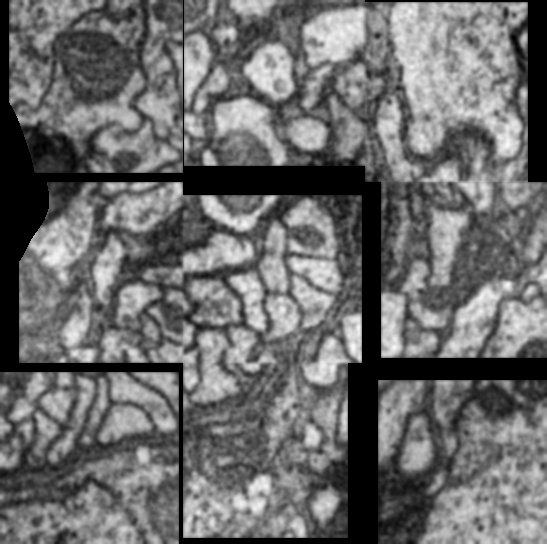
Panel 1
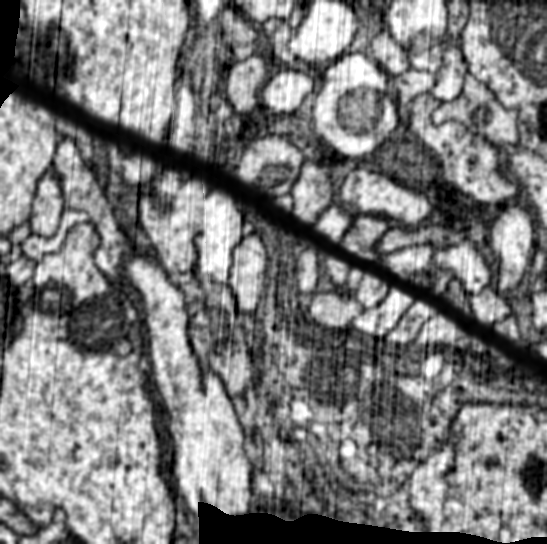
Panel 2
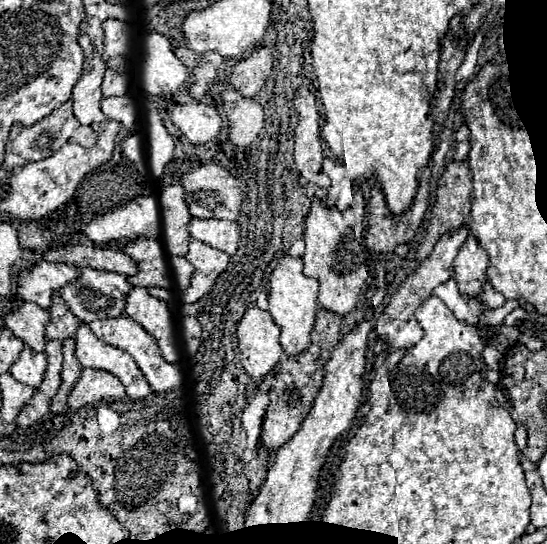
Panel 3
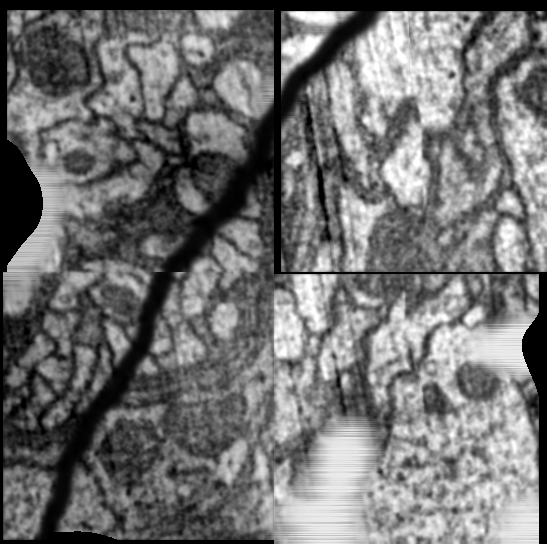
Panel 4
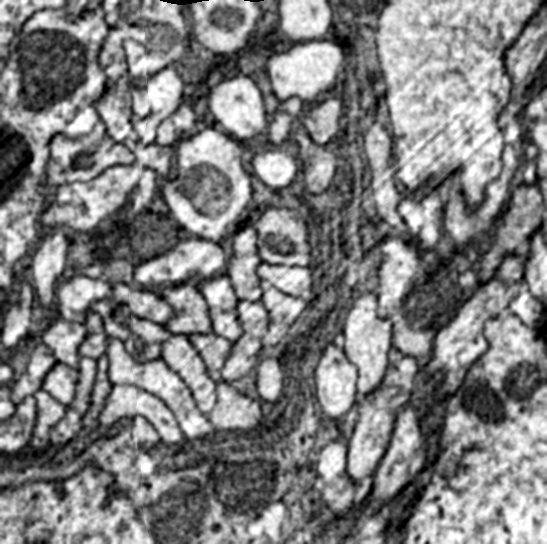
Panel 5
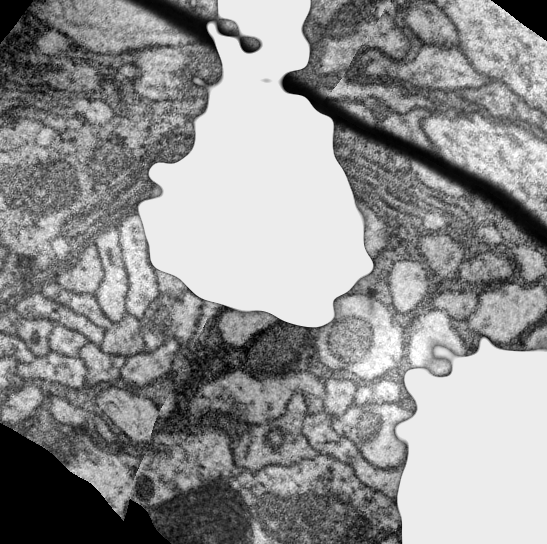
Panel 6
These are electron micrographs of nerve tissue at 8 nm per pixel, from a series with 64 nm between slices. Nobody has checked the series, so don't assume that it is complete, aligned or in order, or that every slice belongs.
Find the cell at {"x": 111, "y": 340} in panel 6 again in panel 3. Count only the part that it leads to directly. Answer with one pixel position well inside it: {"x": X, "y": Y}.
{"x": 64, "y": 325}

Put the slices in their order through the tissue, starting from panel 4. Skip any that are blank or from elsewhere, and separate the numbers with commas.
4, 1, 5, 3, 2, 6

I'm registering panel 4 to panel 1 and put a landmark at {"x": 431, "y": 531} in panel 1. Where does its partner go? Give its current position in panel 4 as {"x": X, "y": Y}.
{"x": 370, "y": 496}

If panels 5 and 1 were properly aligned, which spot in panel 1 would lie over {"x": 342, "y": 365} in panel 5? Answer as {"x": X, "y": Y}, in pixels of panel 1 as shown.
{"x": 343, "y": 362}

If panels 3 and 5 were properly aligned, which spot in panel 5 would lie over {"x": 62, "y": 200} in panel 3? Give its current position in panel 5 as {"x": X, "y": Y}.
{"x": 113, "y": 219}

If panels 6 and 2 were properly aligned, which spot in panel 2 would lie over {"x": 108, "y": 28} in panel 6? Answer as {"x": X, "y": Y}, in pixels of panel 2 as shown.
{"x": 227, "y": 457}

